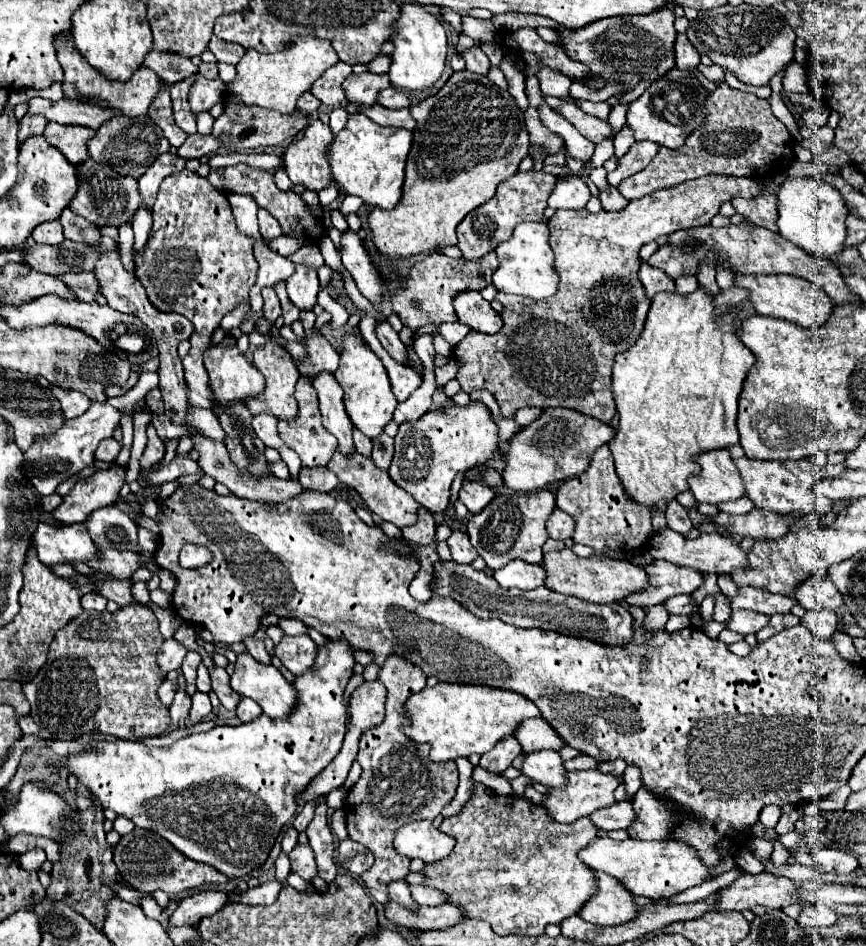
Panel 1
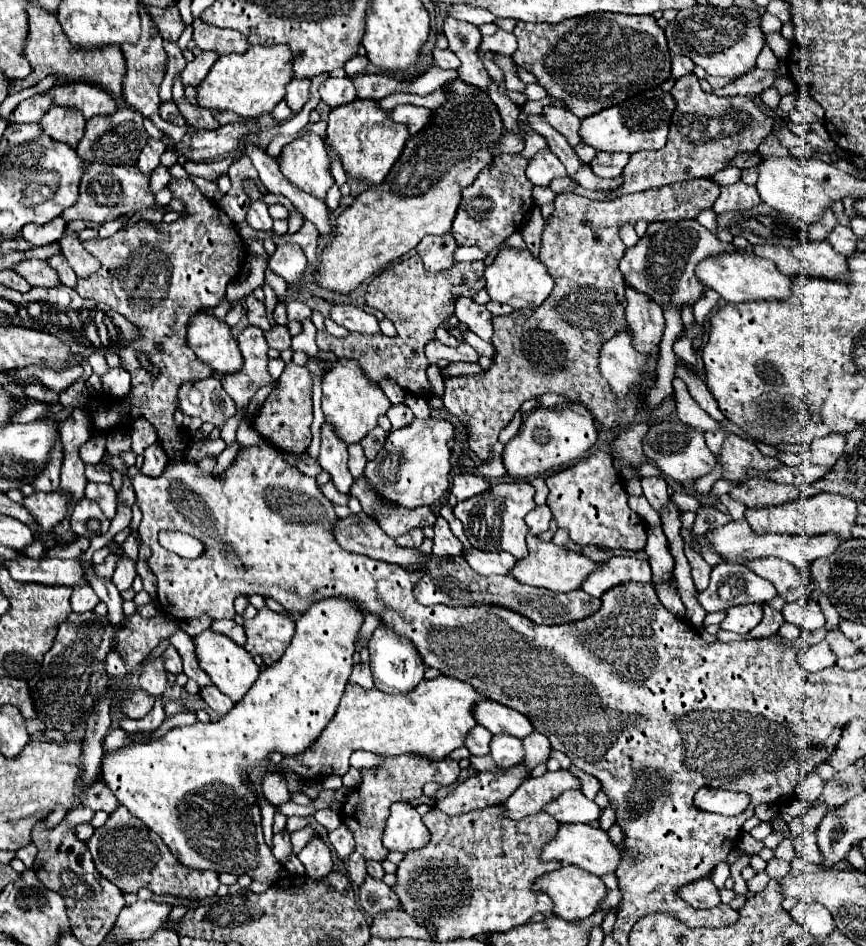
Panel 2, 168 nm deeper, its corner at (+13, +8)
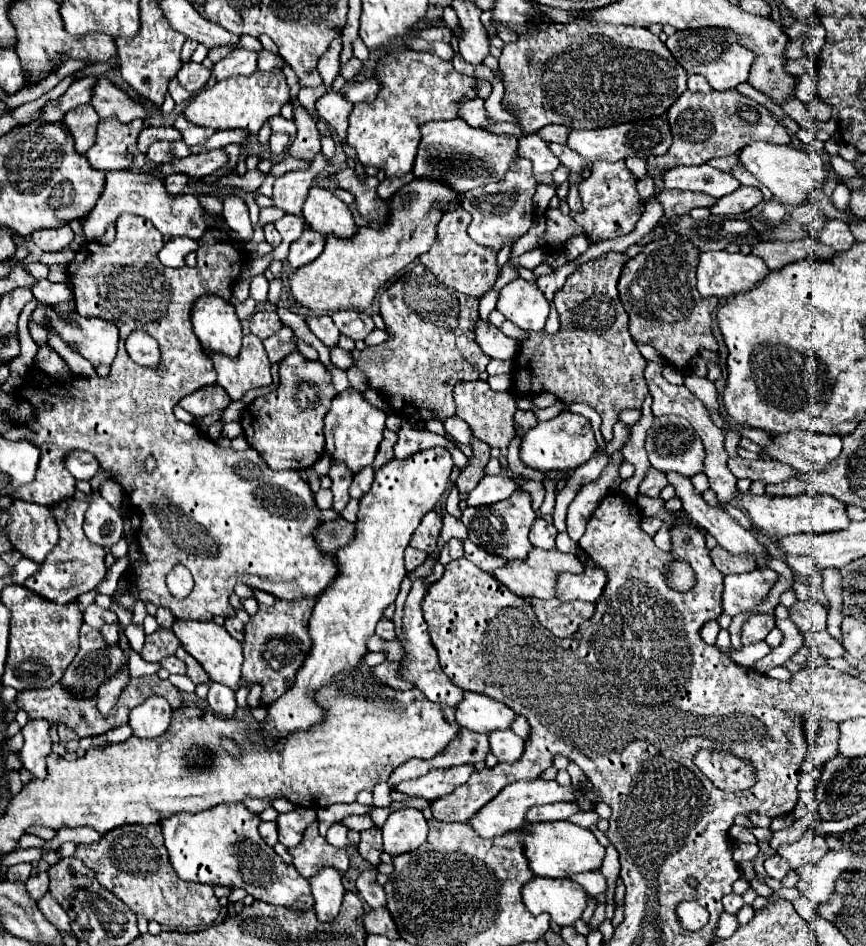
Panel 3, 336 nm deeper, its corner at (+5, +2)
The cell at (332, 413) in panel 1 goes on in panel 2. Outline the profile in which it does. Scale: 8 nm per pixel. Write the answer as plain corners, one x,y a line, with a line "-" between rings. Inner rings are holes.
328,423
322,425
322,447
318,455
318,463
324,471
332,475
332,483
340,493
350,493
350,487
354,483
350,471
348,471
348,451
342,441
338,441
338,435
332,431

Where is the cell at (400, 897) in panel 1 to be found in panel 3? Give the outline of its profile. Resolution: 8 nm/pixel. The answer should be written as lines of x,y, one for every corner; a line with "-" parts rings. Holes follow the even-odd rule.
372,827
372,829
366,829
360,833
360,845
358,845
358,853
372,865
372,867
378,867
382,861
380,861
380,855
382,855
382,835
380,835
380,829
378,827

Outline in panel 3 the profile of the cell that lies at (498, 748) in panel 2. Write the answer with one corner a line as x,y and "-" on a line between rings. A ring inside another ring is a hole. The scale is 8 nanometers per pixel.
514,731
490,733
490,749
502,763
514,763
524,753
524,741

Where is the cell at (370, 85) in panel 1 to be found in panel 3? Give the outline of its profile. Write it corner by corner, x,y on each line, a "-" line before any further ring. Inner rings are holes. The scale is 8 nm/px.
328,91
326,95
322,95
316,103
318,115
336,131
338,139
344,141
346,135
346,121
350,111
354,109
354,103
350,103
342,93
336,91

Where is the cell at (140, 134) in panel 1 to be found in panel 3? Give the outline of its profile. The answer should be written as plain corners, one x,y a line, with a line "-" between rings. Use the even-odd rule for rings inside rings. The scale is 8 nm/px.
102,119
98,123
96,143
88,149
86,157
94,169
102,171
142,171
146,163
146,155
138,151
138,135
144,129
142,119
134,119
132,123
120,123
114,119

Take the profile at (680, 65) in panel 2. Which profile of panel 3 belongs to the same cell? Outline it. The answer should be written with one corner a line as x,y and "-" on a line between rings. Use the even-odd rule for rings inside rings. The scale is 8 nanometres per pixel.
688,75
688,89
690,91
708,93
710,91
710,85
708,85
708,81
702,75

